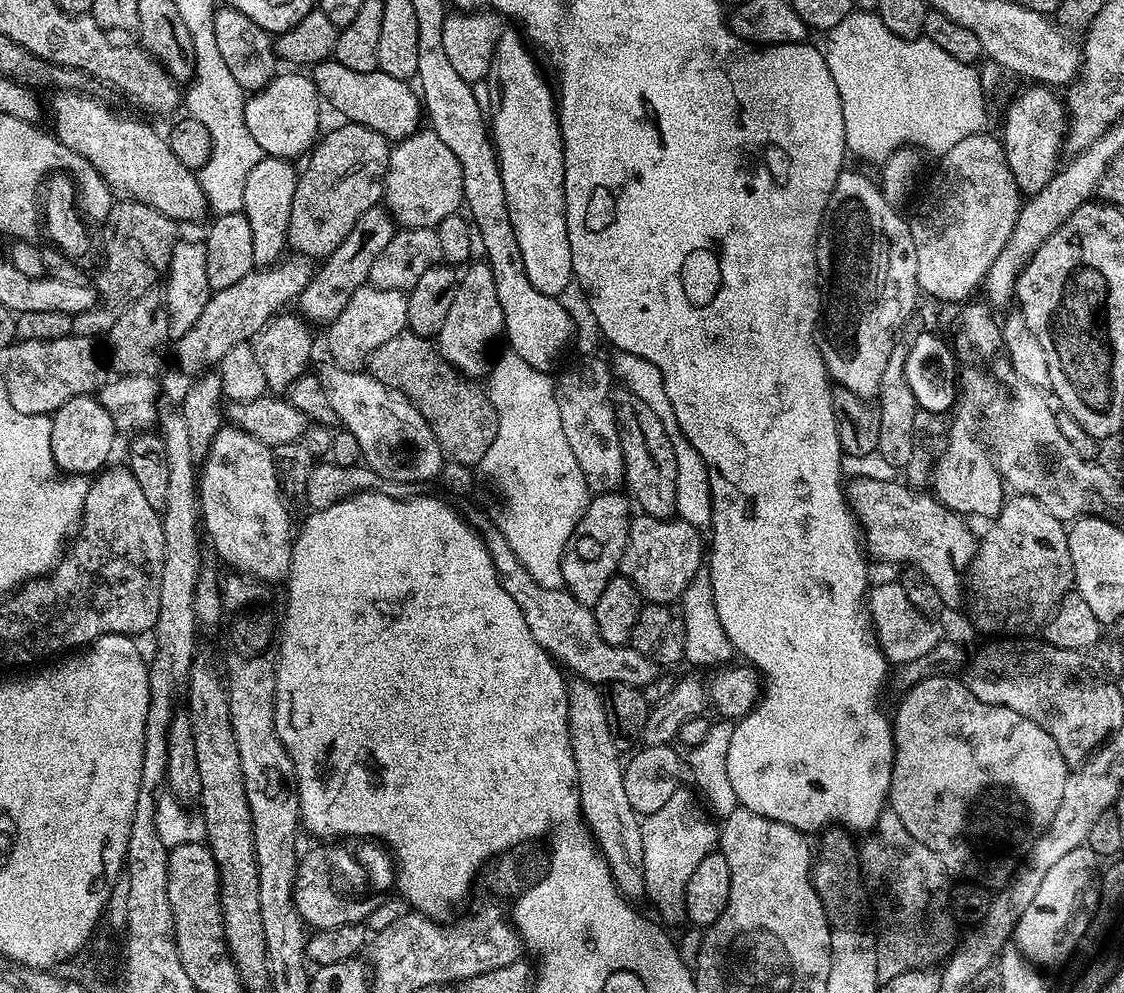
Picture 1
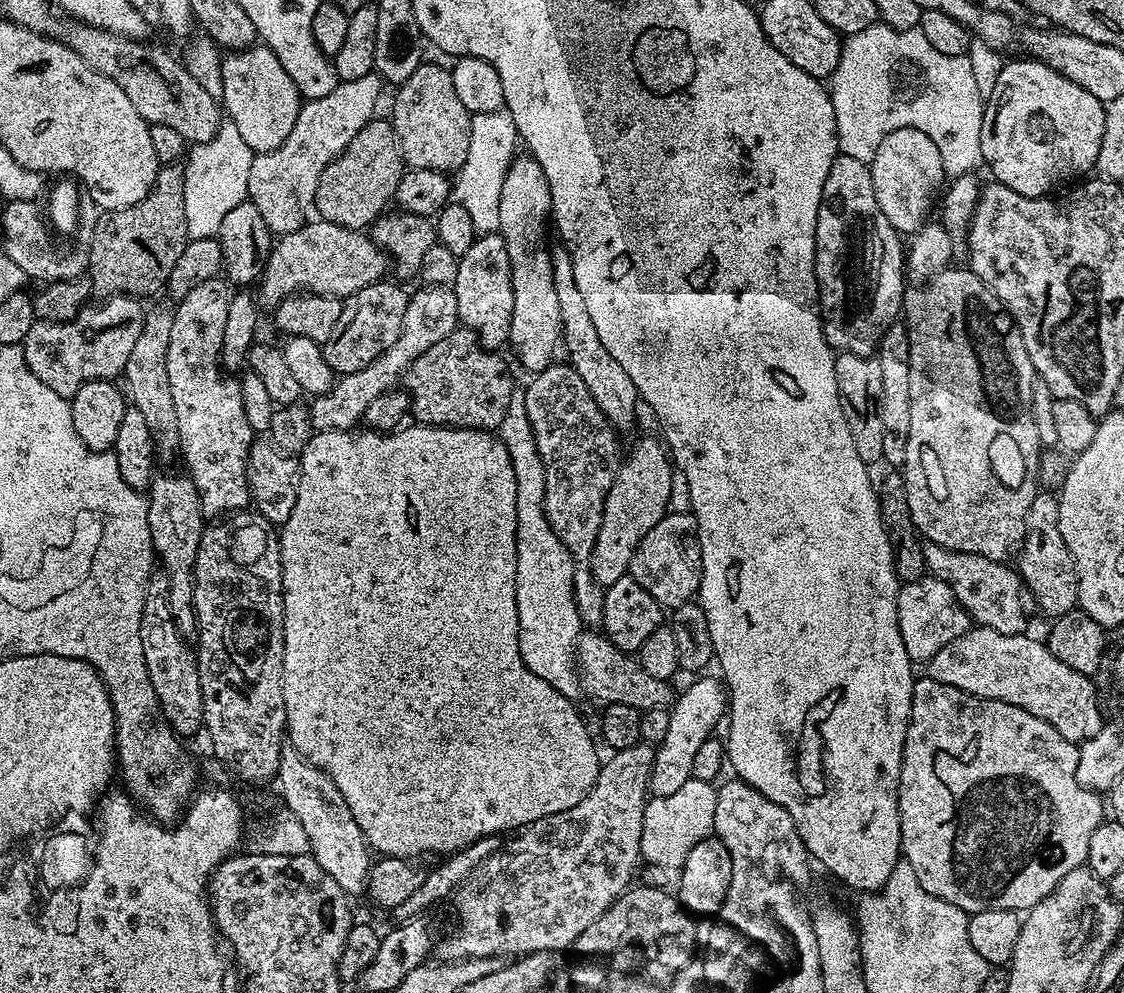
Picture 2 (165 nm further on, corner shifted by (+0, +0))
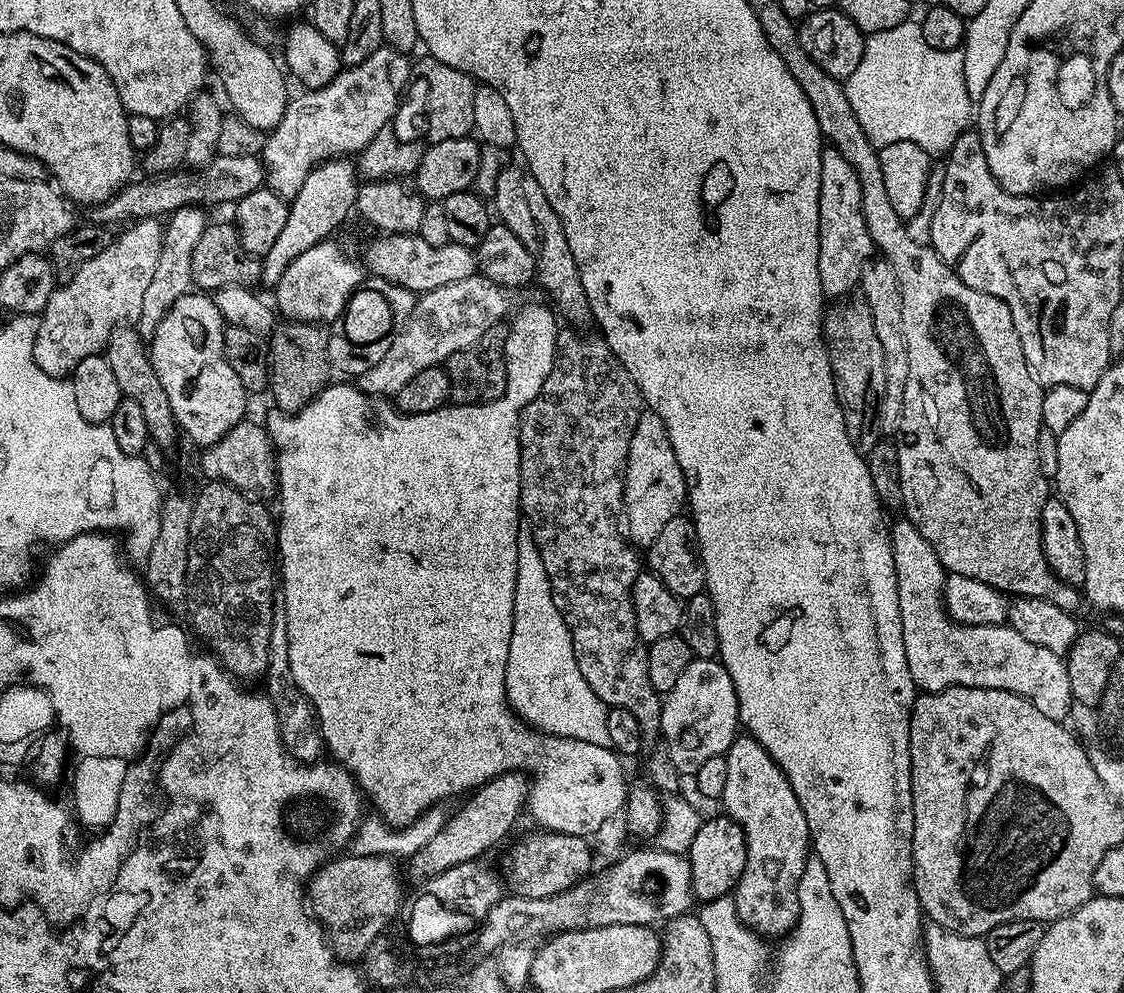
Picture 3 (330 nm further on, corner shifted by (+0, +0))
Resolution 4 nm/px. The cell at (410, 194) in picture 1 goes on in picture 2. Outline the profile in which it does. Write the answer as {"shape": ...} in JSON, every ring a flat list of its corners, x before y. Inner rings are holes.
{"shape":[[422,62,418,70,395,89,396,101,392,104,390,123,408,168,455,174,462,162,466,162,466,150,470,150,472,113,462,106,458,94,454,94,451,71,440,64,428,63]]}

